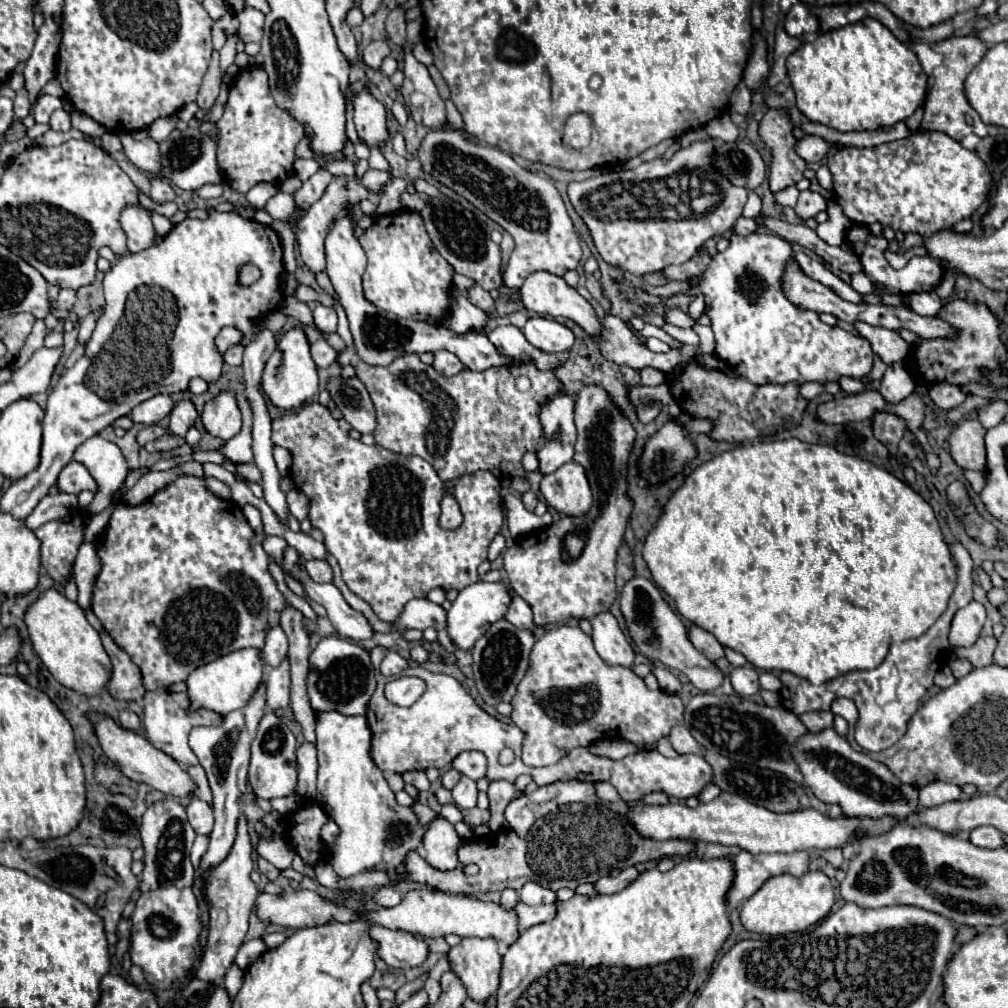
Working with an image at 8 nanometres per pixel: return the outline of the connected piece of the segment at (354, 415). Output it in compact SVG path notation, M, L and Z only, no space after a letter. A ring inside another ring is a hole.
M331 378L327 390L343 412L343 418L361 434L373 434L377 428L375 406L365 384L359 378Z

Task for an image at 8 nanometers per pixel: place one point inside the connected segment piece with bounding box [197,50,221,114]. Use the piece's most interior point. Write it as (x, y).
(209, 91)

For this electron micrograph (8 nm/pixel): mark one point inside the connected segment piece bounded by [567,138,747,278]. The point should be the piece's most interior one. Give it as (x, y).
(642, 220)

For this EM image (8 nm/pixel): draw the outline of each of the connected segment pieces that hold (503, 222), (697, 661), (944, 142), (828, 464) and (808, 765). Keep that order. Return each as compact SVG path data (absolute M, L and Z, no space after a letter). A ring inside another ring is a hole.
M449 122L437 130L429 130L419 148L419 162L427 176L455 190L513 236L515 250L503 272L507 286L519 288L529 274L539 270L557 276L563 276L567 270L577 270L581 240L553 182L521 168L511 154L499 148L471 142L465 130L453 128Z
M641 576L631 578L621 592L619 606L625 616L629 636L643 656L647 656L651 662L661 662L667 668L677 668L701 692L713 692L715 688L719 688L723 684L725 674L705 654L695 650L695 646L689 642L689 638L685 634L685 626L683 626L681 618L669 608L669 604L663 600L659 588L651 580L641 578Z
M915 132L907 138L863 150L841 148L827 158L827 166L833 174L835 200L851 222L865 226L879 222L883 228L889 226L903 234L915 232L925 238L971 218L971 214L985 202L991 188L991 174L985 162L943 132Z
M787 438L787 440L777 440L777 442L757 442L757 444L733 448L733 450L727 450L727 452L715 456L713 460L701 464L701 466L685 480L685 484L673 494L673 498L667 502L667 506L663 508L663 514L661 514L657 526L649 532L649 536L647 536L647 540L645 540L643 558L645 558L645 562L647 562L647 566L649 566L649 570L651 570L653 580L655 580L655 582L673 598L673 602L675 602L675 606L677 606L677 610L679 610L681 616L685 616L689 622L697 624L699 628L703 628L703 630L715 634L715 638L717 638L723 646L733 648L735 652L741 652L755 668L767 670L767 672L771 672L771 670L777 670L777 672L785 670L785 672L791 672L791 674L795 674L795 676L799 676L799 678L807 678L807 682L811 682L811 684L823 684L823 682L827 682L827 680L831 680L831 678L837 678L839 674L845 674L845 672L851 672L851 670L873 670L875 666L879 666L879 664L883 662L883 658L887 656L891 644L895 644L895 642L905 642L905 640L911 640L911 638L919 638L923 632L927 632L927 630L937 622L937 618L939 618L939 616L943 614L943 610L947 608L947 600L949 600L951 592L955 590L955 582L957 582L957 564L955 564L955 560L953 560L953 556L951 556L951 552L949 552L949 546L947 546L947 542L945 542L945 538L943 538L943 532L941 532L941 528L939 528L939 520L935 518L935 512L933 512L933 508L929 506L929 502L925 502L911 486L907 486L903 480L895 478L891 472L887 472L887 470L883 470L883 468L879 468L879 466L875 466L875 464L871 464L871 462L859 458L859 456L847 456L847 454L837 452L837 450L831 448L831 446L807 444L807 442L801 442L801 440L797 440L797 438Z
M833 728L819 734L807 732L799 742L795 742L793 754L813 794L823 802L837 802L845 816L881 818L883 814L893 814L899 820L905 820L907 814L919 808L915 786L901 784L885 764L871 760L867 754L855 752Z

